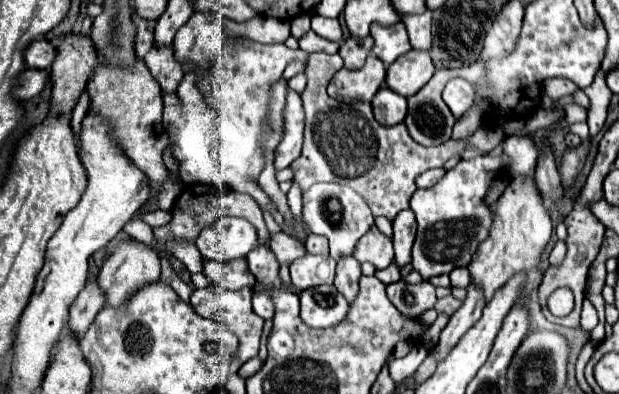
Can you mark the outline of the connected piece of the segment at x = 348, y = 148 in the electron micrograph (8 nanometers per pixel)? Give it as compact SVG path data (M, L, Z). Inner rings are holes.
M311 54L305 76L307 88L301 94L303 108L305 108L305 144L301 156L293 162L295 182L299 184L301 192L307 192L309 186L317 182L339 182L343 186L353 188L359 192L375 218L385 216L395 220L401 210L409 208L409 200L417 190L415 178L429 170L443 166L451 156L461 156L467 148L477 148L483 154L489 154L503 138L503 130L495 126L479 126L475 134L465 140L447 140L441 146L421 146L411 136L405 124L397 126L383 126L375 120L371 104L365 102L351 102L343 104L333 100L327 94L327 84L335 72L343 68L343 60L339 54ZM343 174L359 174L359 176L343 176Z

